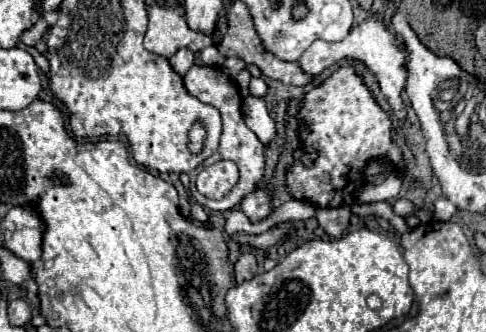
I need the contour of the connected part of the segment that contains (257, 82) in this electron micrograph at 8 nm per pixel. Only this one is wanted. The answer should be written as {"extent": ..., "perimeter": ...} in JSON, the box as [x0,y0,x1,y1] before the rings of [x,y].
{"extent":[249,77,269,98],"perimeter":[[[252,77],[249,90],[251,90],[253,96],[259,96],[259,98],[263,98],[263,96],[269,94],[269,86],[267,86],[267,82],[263,78]]]}

